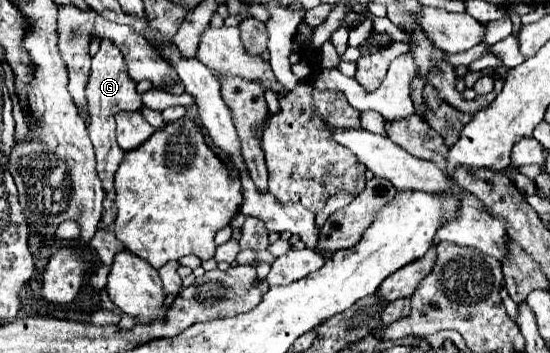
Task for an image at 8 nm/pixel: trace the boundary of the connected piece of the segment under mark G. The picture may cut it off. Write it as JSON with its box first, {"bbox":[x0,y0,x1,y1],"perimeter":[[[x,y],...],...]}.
{"bbox":[87,39,141,227],"perimeter":[[[103,39],[101,41],[101,49],[93,55],[93,63],[91,63],[91,75],[89,75],[89,83],[87,83],[87,101],[89,101],[89,115],[91,115],[91,125],[89,125],[89,137],[91,143],[95,147],[95,155],[97,155],[97,173],[103,181],[103,189],[105,189],[105,201],[103,201],[103,219],[99,227],[109,227],[113,225],[115,219],[115,209],[113,209],[113,175],[119,167],[119,163],[123,161],[125,151],[119,149],[117,141],[115,141],[115,115],[119,111],[139,111],[141,109],[141,97],[137,93],[137,83],[129,77],[127,73],[127,61],[121,53],[121,49],[109,41]]]}

